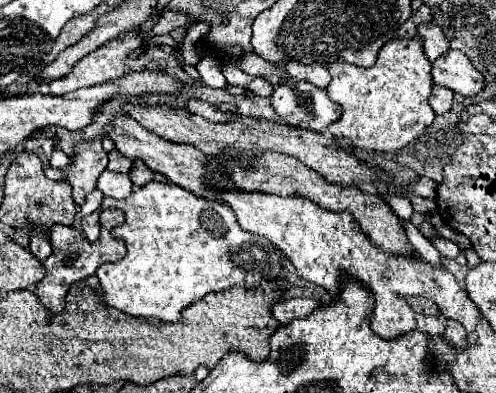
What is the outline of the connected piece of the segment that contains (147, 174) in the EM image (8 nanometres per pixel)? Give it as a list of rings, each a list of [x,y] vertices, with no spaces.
[[[134,160],[132,162],[132,170],[128,172],[128,176],[134,182],[134,186],[144,186],[144,184],[148,184],[152,180],[164,182],[164,176],[158,174],[158,172],[154,172],[154,170],[150,170],[142,160]]]

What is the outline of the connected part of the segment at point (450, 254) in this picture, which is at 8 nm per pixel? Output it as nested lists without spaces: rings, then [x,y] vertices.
[[[434,238],[432,244],[438,248],[438,252],[446,258],[456,258],[460,254],[460,248],[452,242],[452,240],[444,240],[444,238]]]

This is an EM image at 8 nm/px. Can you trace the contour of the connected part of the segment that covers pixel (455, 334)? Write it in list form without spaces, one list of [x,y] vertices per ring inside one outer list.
[[[448,320],[446,338],[452,342],[452,346],[458,346],[458,348],[466,346],[466,342],[464,342],[464,328],[456,320]]]

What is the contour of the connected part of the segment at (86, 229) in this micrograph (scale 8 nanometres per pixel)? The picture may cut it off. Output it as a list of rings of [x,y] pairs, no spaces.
[[[96,210],[94,214],[82,218],[82,232],[84,232],[86,238],[94,238],[94,240],[96,240],[96,236],[98,236],[98,232],[100,232],[98,216],[100,216],[100,210]]]

